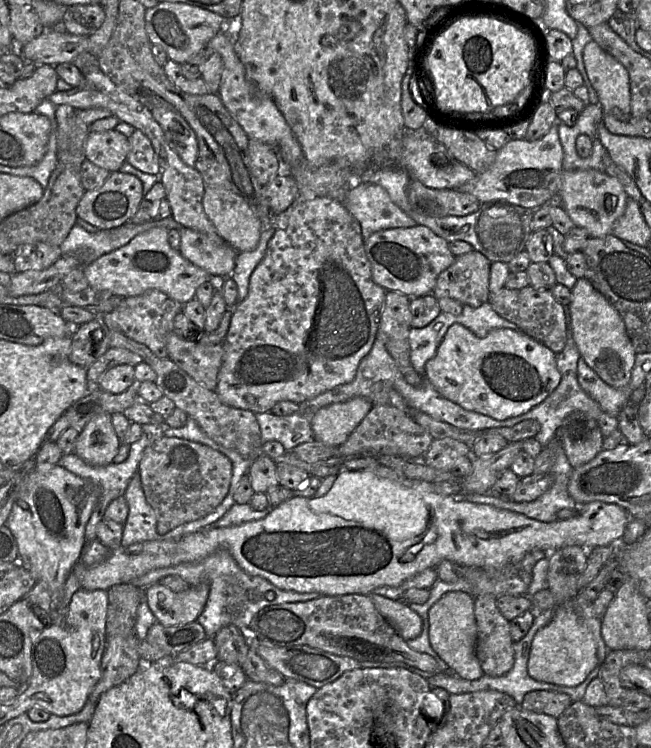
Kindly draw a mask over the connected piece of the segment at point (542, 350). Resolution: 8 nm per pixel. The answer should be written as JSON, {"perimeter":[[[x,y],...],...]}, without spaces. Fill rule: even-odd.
{"perimeter":[[[457,323],[448,328],[436,351],[436,354],[427,361],[424,376],[432,383],[437,392],[439,392],[444,398],[458,404],[466,410],[475,411],[490,416],[496,420],[505,420],[507,418],[520,416],[521,414],[526,413],[544,401],[555,390],[561,381],[561,374],[556,367],[556,354],[548,347],[529,337],[522,331],[511,330],[508,328],[498,328],[492,330],[486,337],[479,338],[465,326]]]}

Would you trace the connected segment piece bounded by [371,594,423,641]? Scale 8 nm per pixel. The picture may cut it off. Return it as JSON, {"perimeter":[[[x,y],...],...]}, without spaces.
{"perimeter":[[[372,594],[371,599],[376,609],[405,641],[421,634],[422,618],[403,600],[392,600],[377,594]]]}

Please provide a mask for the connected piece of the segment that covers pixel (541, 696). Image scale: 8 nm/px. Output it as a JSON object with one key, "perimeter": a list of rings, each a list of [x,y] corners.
{"perimeter":[[[533,690],[525,694],[518,706],[524,710],[547,714],[557,719],[571,702],[572,700],[565,693]]]}

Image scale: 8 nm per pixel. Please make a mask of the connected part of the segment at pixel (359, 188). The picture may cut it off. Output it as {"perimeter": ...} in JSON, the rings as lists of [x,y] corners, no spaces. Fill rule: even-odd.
{"perimeter":[[[361,183],[351,186],[343,203],[359,222],[364,242],[379,230],[417,225],[392,202],[387,191],[377,184]]]}

